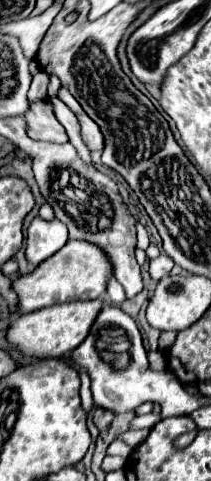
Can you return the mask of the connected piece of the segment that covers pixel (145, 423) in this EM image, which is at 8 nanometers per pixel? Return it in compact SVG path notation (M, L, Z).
M149 413L145 415L137 415L131 421L131 429L151 429L155 424L161 420L160 414Z

